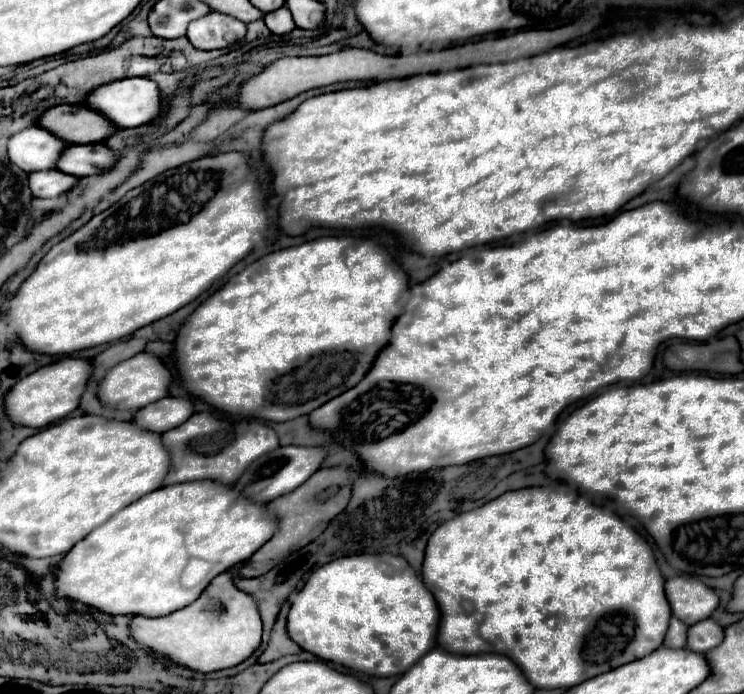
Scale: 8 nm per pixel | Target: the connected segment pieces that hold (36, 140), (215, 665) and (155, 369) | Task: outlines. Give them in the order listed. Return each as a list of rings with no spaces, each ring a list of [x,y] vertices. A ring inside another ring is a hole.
[[[31,126],[9,138],[9,160],[25,172],[53,170],[59,154],[69,146],[67,140],[41,126]]]
[[[223,572],[213,578],[213,582],[193,604],[167,616],[135,616],[131,620],[131,634],[137,642],[147,644],[155,652],[167,654],[183,666],[199,672],[215,672],[241,664],[259,648],[263,620],[253,596],[241,592],[233,584],[231,574]]]
[[[141,352],[107,372],[103,382],[99,384],[99,400],[111,408],[143,408],[163,396],[169,394],[173,384],[173,374],[159,356],[151,352]]]

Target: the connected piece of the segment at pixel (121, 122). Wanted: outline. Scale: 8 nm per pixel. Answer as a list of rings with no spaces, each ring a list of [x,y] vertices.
[[[123,78],[91,92],[87,98],[87,104],[91,108],[95,106],[95,110],[101,110],[119,128],[135,128],[135,126],[143,126],[159,118],[161,90],[157,82],[153,82],[151,78]]]

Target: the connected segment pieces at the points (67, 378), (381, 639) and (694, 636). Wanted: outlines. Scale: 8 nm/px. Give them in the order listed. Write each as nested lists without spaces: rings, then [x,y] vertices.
[[[63,358],[47,364],[33,374],[19,380],[5,396],[5,408],[15,424],[41,428],[69,416],[77,406],[87,388],[87,380],[93,374],[93,364],[83,358]]]
[[[385,552],[355,554],[335,558],[309,576],[289,610],[287,630],[303,650],[313,652],[321,660],[337,662],[369,676],[397,676],[407,672],[419,658],[423,658],[423,654],[437,646],[439,618],[441,614],[435,596],[425,588],[421,576],[403,556]]]
[[[707,618],[703,622],[697,622],[689,628],[689,638],[687,638],[687,648],[705,654],[707,650],[719,646],[719,642],[723,642],[723,626],[713,620]]]

